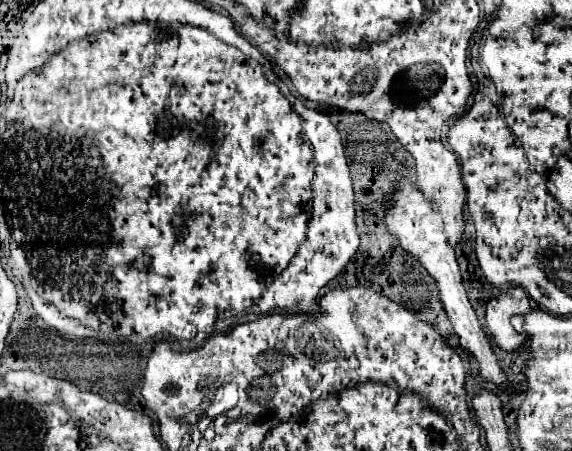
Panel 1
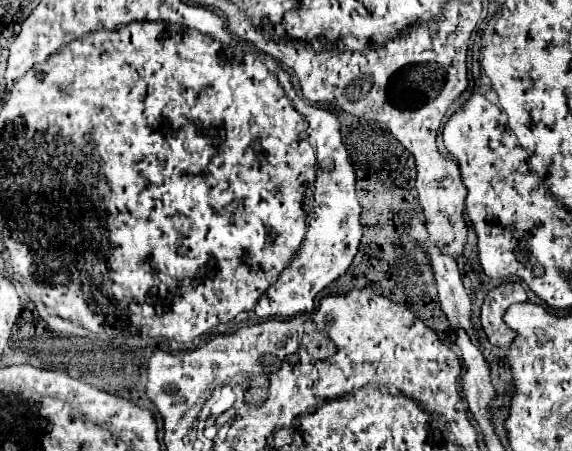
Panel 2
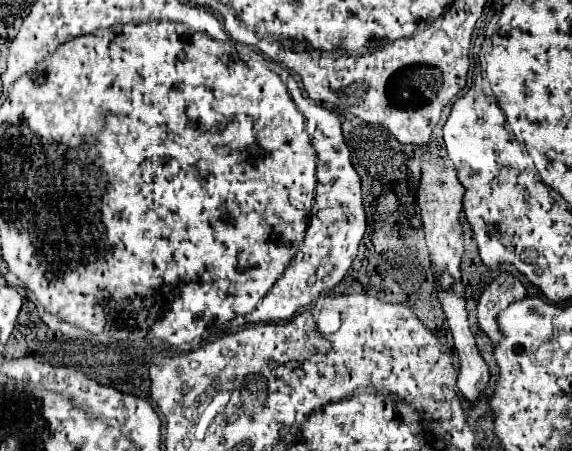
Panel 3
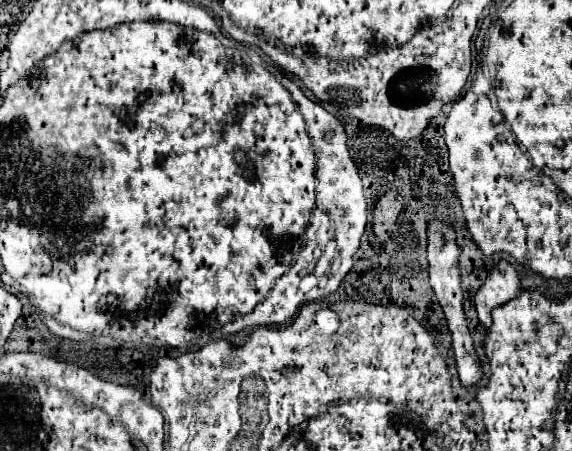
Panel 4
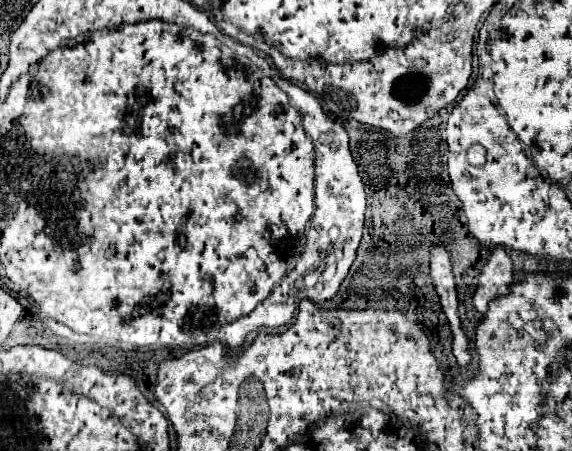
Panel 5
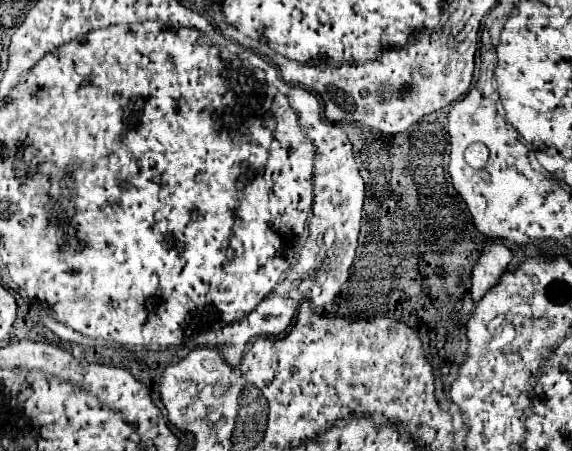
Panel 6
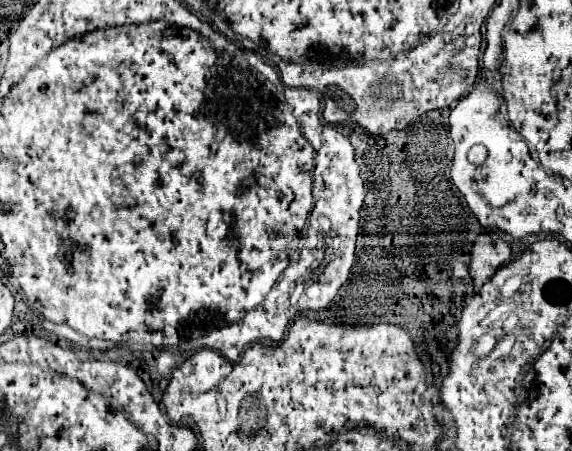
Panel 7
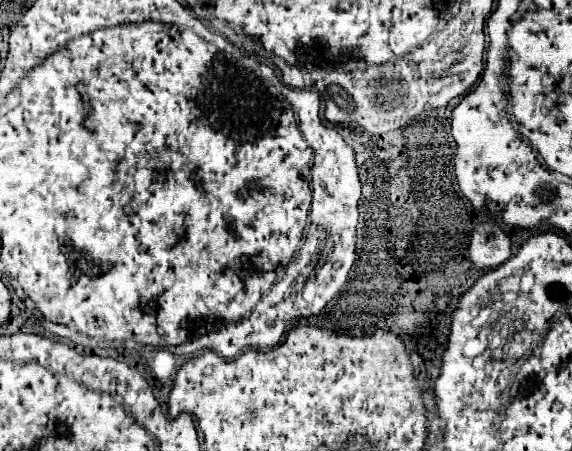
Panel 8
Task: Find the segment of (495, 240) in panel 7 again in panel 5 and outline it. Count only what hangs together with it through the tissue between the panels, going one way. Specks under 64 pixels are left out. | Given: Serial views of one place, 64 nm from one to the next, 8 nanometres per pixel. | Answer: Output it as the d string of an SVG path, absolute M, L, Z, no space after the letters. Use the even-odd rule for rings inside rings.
M494 248L490 260L478 276L478 288L474 292L474 308L480 316L488 312L488 304L500 296L506 296L510 284L514 282L512 260L504 248Z

